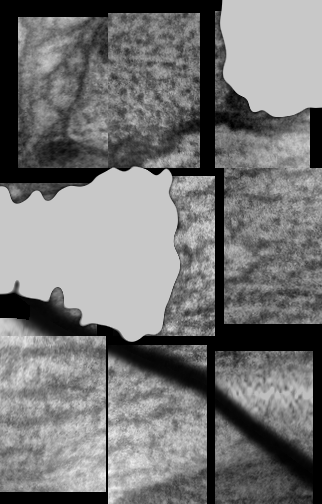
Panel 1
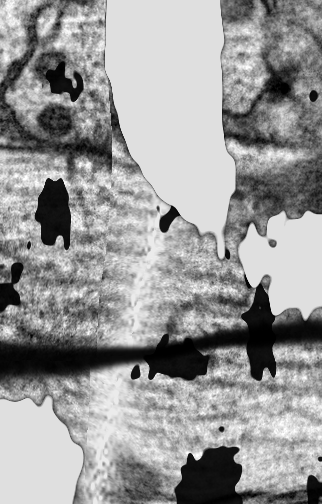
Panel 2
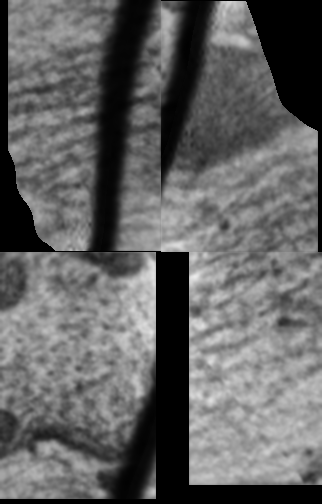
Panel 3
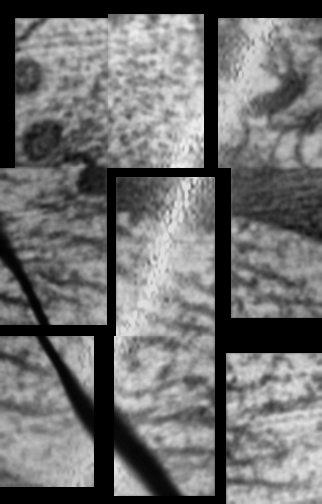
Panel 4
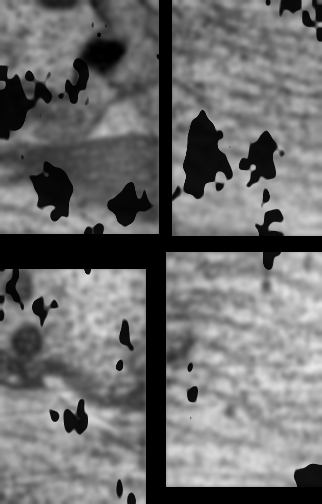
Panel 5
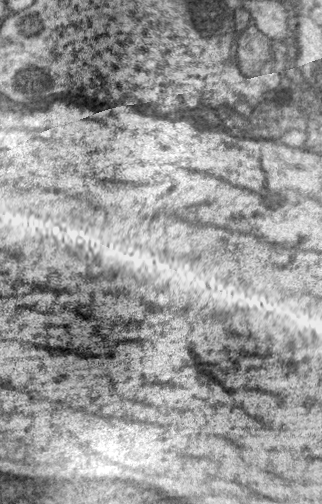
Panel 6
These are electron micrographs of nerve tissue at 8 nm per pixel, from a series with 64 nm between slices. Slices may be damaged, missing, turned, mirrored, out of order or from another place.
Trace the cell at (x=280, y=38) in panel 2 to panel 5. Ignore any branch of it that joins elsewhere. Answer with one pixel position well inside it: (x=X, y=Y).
(x=144, y=59)

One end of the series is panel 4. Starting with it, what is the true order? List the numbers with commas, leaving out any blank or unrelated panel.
4, 3, 5, 2, 6, 1

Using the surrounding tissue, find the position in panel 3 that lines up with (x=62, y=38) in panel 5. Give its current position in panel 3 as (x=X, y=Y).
(x=161, y=50)

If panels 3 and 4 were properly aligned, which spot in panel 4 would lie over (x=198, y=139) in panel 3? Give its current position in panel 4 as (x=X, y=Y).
(x=267, y=198)

